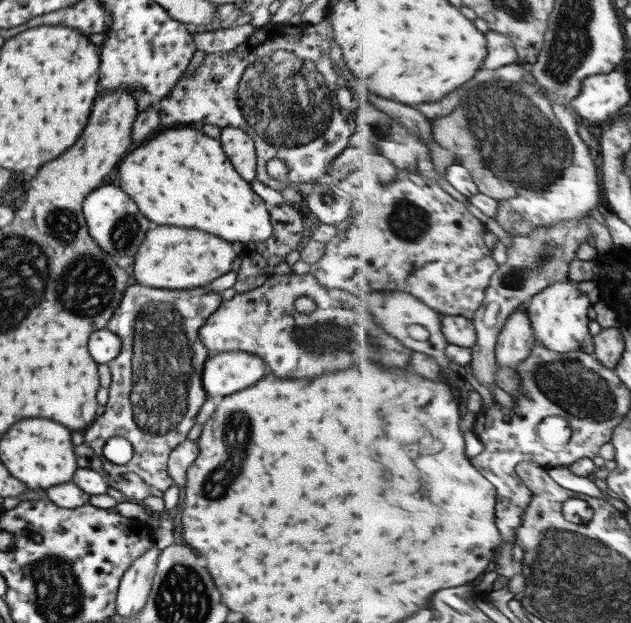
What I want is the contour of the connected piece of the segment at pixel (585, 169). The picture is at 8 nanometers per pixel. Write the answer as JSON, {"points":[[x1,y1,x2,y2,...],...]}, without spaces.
{"points":[[558,102,552,103,554,103,558,118,562,121,562,127,566,128,566,135,570,135,573,163,570,167,566,167,563,174,555,179,550,187,540,191,522,188,522,191,519,191,514,199,500,201,499,214,494,217,494,220,511,238,524,237,536,229,552,227,552,225,558,225,564,221,578,219,586,216,590,210,601,209,600,199,598,199,600,191,595,182,595,169,588,163,588,152,584,141,578,136,580,115,572,106,562,106]]}

